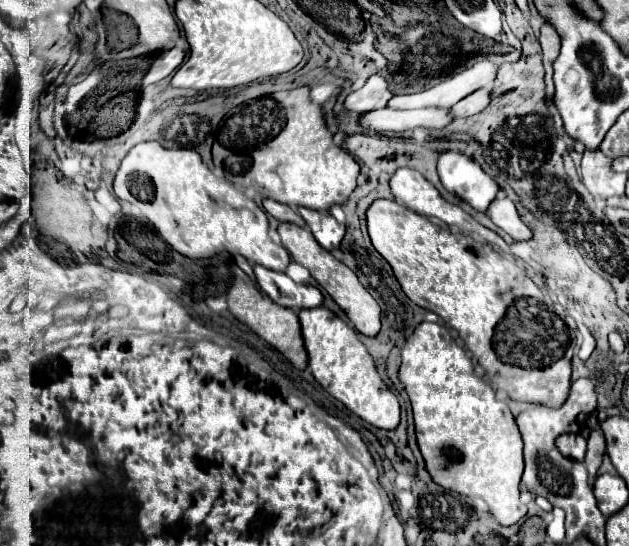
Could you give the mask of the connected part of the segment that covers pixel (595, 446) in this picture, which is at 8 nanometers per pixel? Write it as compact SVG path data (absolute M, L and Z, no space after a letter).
M593 414L589 418L589 428L591 431L589 440L587 440L589 446L587 446L587 456L585 456L583 464L589 470L589 484L593 488L595 478L597 478L597 470L599 470L599 466L603 462L603 454L605 454L605 439L602 430L599 428L597 414Z

